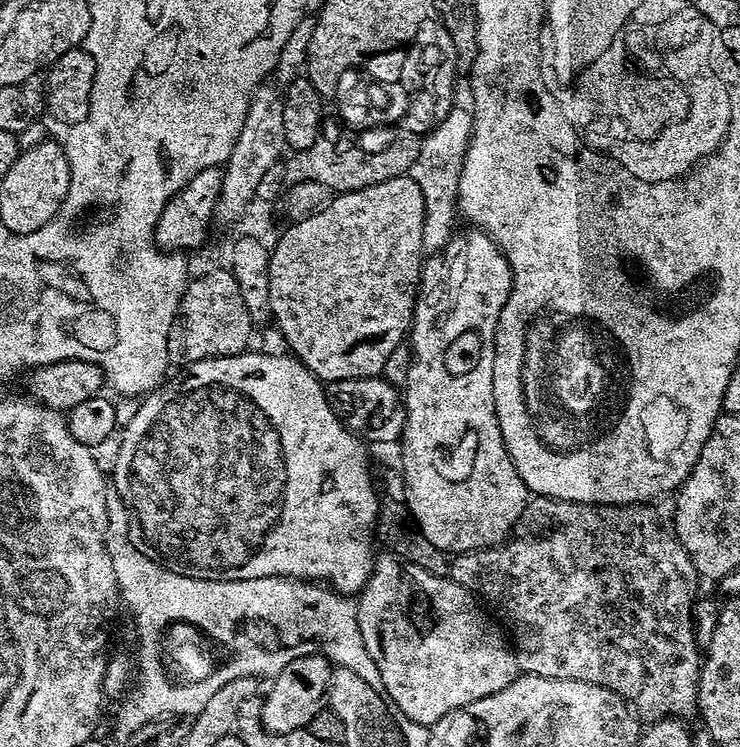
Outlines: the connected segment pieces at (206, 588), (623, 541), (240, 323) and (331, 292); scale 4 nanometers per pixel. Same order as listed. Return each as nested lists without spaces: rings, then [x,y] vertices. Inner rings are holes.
[[[109,490],[106,494],[106,514],[108,515],[108,521],[106,522],[106,550],[110,554],[110,566],[114,566],[114,578],[120,587],[121,601],[123,601],[125,605],[128,603],[129,610],[136,615],[134,634],[144,634],[144,630],[160,630],[169,625],[170,622],[190,620],[194,622],[194,626],[209,628],[209,632],[211,632],[212,636],[216,636],[217,639],[223,639],[225,644],[229,644],[229,647],[232,647],[233,653],[240,653],[246,650],[246,652],[250,654],[250,652],[254,650],[254,644],[258,644],[262,650],[266,650],[266,652],[268,652],[268,654],[272,654],[272,656],[299,656],[301,655],[301,652],[303,652],[303,655],[305,656],[314,656],[319,652],[319,655],[327,657],[331,655],[331,647],[324,644],[324,647],[317,650],[317,648],[314,648],[316,640],[325,640],[325,642],[330,642],[330,644],[344,644],[344,642],[342,642],[342,640],[344,640],[344,636],[352,636],[352,608],[357,604],[357,601],[353,599],[351,595],[337,592],[331,587],[325,586],[320,582],[301,582],[287,576],[254,578],[253,580],[246,580],[243,582],[221,582],[219,580],[199,580],[198,578],[190,578],[189,576],[183,576],[182,574],[174,574],[170,570],[163,568],[157,560],[151,560],[151,558],[145,554],[143,547],[141,547],[141,545],[134,539],[134,525],[128,514],[128,507],[125,506],[122,502],[122,498],[115,490]],[[283,632],[292,632],[293,638],[300,640],[300,644],[304,648],[299,648],[296,644],[278,646],[278,644],[272,641],[275,636],[280,636]]]
[[[533,495],[520,522],[503,544],[489,548],[476,548],[473,552],[453,555],[450,560],[450,577],[458,585],[468,588],[489,609],[496,611],[495,619],[510,637],[517,656],[521,673],[541,676],[551,680],[581,680],[608,688],[629,704],[641,721],[667,720],[669,718],[695,717],[698,712],[696,695],[700,689],[702,652],[696,646],[696,635],[692,633],[692,609],[698,599],[696,580],[698,573],[683,539],[676,537],[676,524],[668,508],[656,508],[655,503],[647,504],[579,504],[573,500],[555,500],[549,496]]]
[[[221,266],[205,276],[189,279],[184,296],[176,311],[174,322],[168,335],[169,365],[187,366],[199,360],[209,360],[215,356],[237,356],[249,347],[254,325],[242,302],[242,290],[234,282],[234,274]]]
[[[408,174],[395,176],[381,184],[363,188],[357,192],[346,192],[337,195],[318,214],[305,220],[289,223],[279,233],[279,240],[271,249],[270,258],[270,306],[272,307],[272,320],[280,327],[284,340],[288,343],[287,351],[313,372],[322,382],[330,380],[349,380],[350,378],[366,378],[379,376],[386,363],[386,358],[393,353],[394,348],[405,343],[412,327],[412,311],[416,309],[416,293],[420,286],[420,273],[422,271],[423,250],[422,234],[424,222],[424,198],[422,190],[412,181]]]

